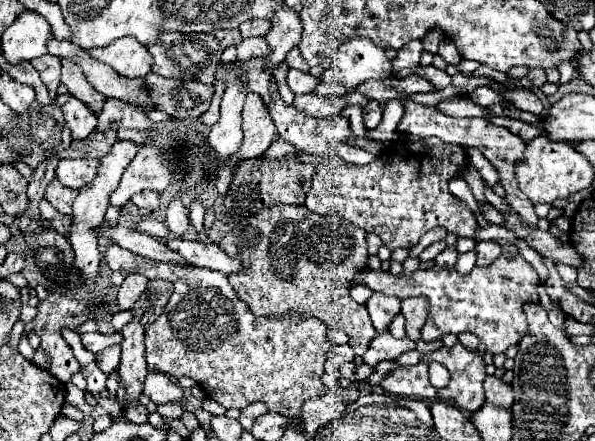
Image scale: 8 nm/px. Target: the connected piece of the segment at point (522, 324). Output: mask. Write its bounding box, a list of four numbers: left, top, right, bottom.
[353,252,541,354]

